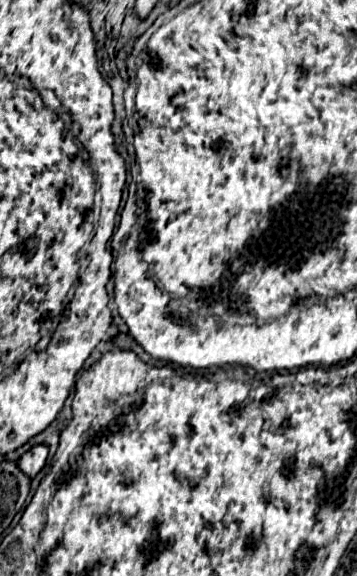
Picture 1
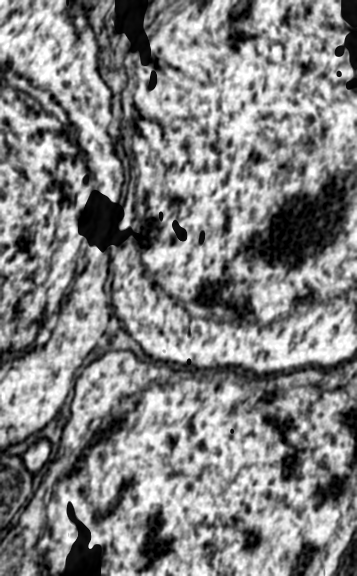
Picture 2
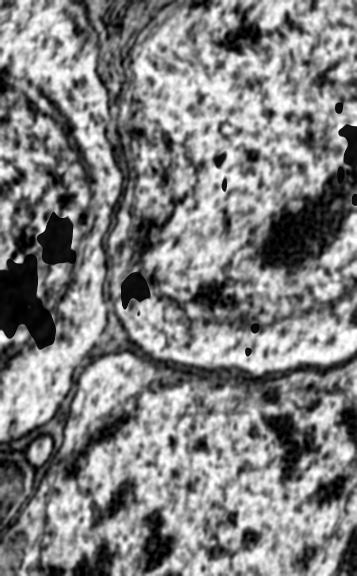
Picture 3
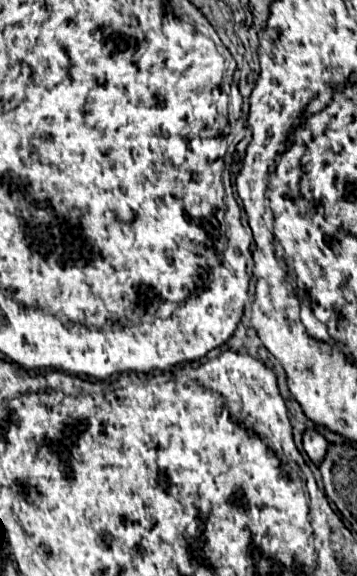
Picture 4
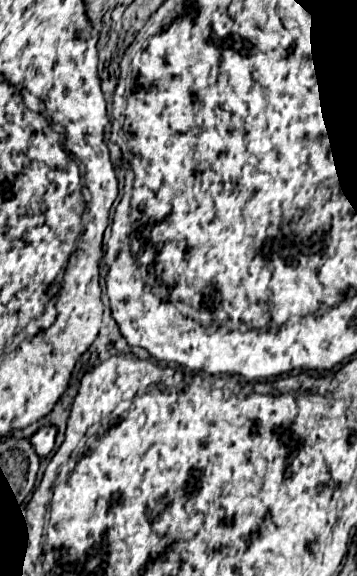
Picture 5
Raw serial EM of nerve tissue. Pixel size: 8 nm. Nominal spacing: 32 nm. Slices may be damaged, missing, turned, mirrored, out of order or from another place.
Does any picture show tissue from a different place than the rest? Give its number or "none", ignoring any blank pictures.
none

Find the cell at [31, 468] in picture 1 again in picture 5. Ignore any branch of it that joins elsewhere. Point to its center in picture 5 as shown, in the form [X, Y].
[44, 440]

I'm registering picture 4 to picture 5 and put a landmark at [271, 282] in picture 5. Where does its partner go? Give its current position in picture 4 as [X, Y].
[85, 282]

